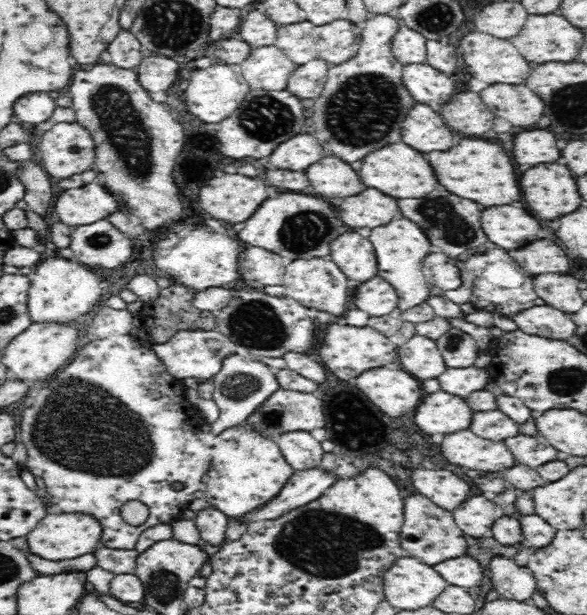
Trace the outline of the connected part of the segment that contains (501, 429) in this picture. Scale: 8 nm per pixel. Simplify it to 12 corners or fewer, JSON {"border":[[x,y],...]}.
{"border":[[500,410],[472,414],[470,431],[496,442],[520,434]]}

